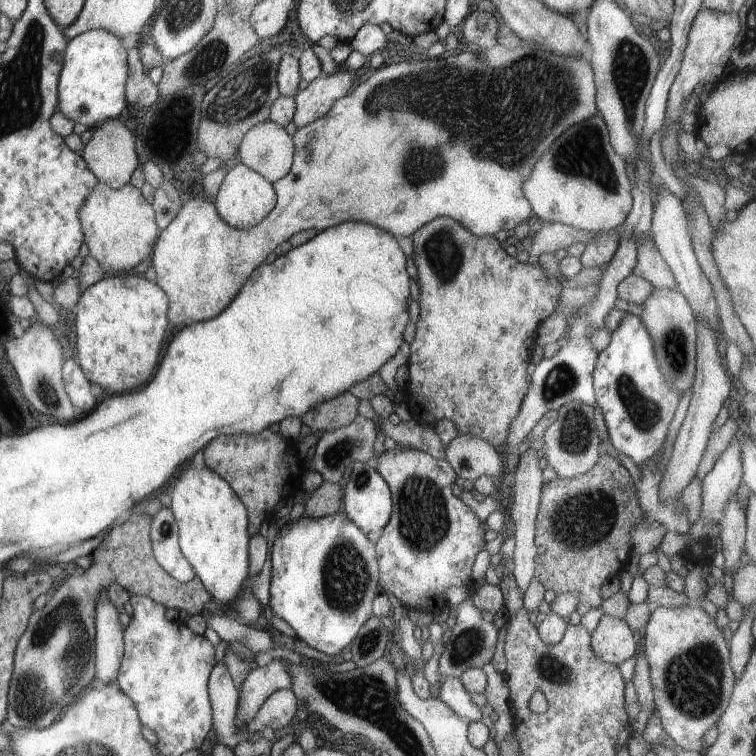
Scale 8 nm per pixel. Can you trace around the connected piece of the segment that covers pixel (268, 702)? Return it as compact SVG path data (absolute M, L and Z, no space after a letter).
M290 688L276 690L262 702L246 730L253 733L269 727L276 734L281 734L291 724L297 707L298 700Z

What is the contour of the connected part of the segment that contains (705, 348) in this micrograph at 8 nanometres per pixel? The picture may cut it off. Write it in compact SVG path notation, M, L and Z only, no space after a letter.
M696 321L696 363L692 380L693 389L685 417L673 444L671 456L658 482L658 500L661 503L669 501L674 495L680 495L691 478L695 476L695 470L697 470L697 464L699 464L705 448L707 437L714 429L713 419L721 407L729 405L729 396L731 396L733 388L729 384L730 379L727 377L727 373L723 370L721 356L717 352L716 336L716 332L705 323Z

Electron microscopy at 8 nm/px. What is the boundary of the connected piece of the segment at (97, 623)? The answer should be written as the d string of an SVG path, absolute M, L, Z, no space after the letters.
M106 589L100 591L94 610L95 684L103 686L116 680L124 653L123 626L117 619L116 606L106 597Z

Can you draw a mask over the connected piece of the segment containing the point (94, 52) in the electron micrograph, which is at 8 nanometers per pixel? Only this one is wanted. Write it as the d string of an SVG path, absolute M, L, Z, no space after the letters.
M103 29L83 31L66 41L66 47L60 61L62 63L56 86L58 94L56 108L63 113L65 118L74 123L85 124L85 126L94 128L104 120L118 116L125 106L124 86L128 75L126 49L118 36Z

